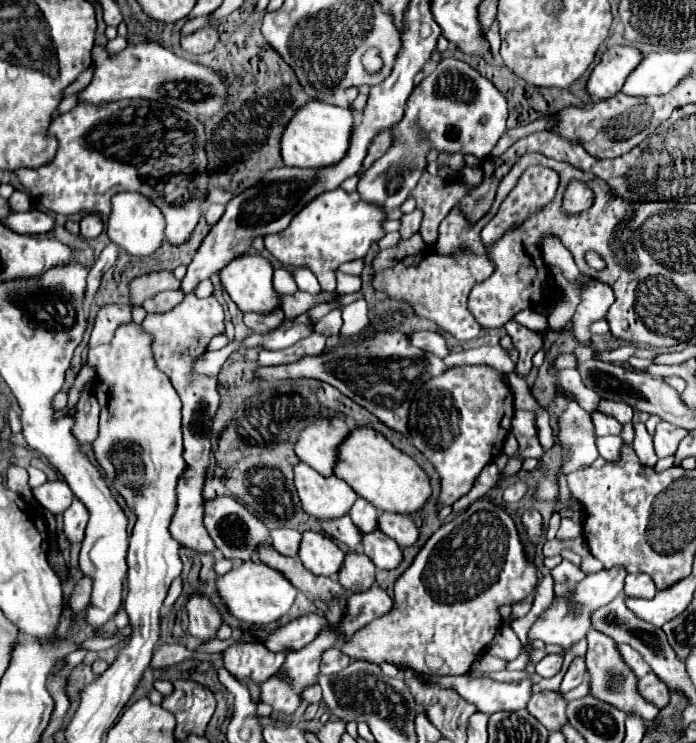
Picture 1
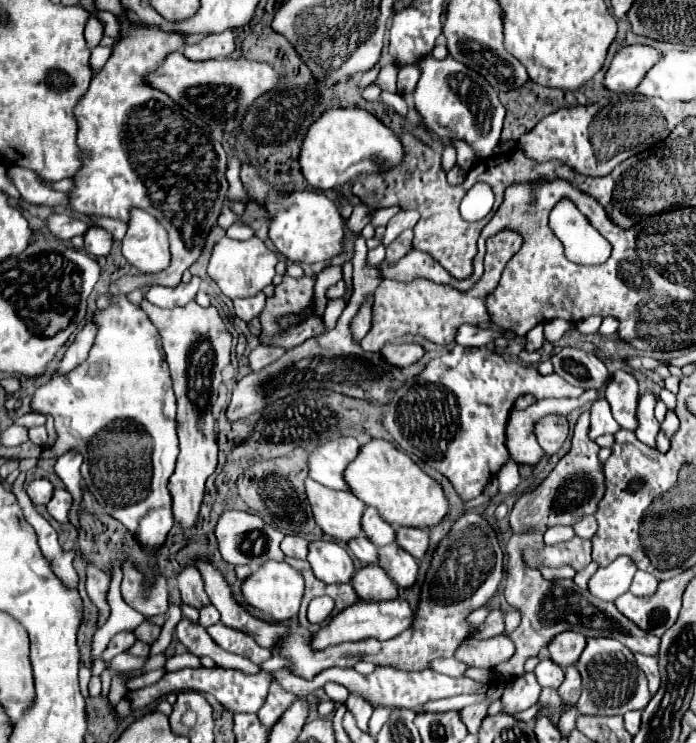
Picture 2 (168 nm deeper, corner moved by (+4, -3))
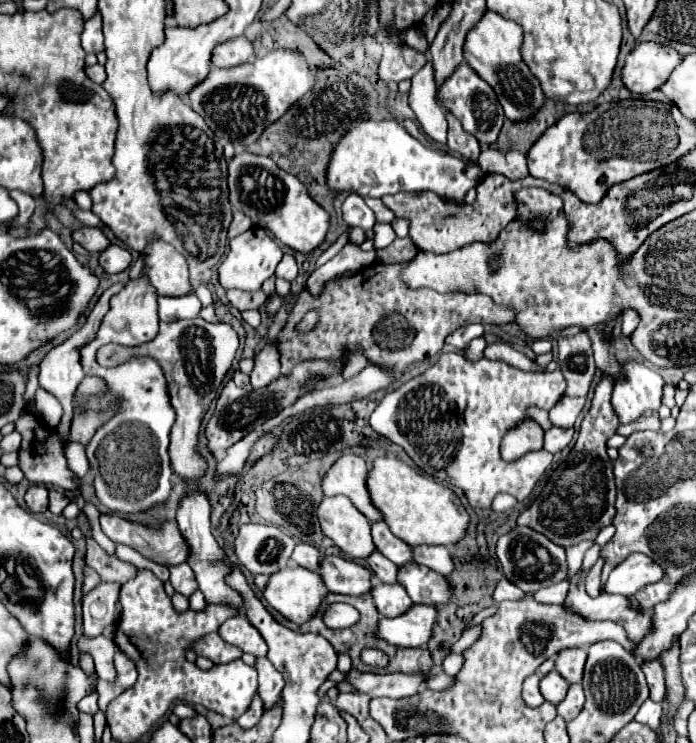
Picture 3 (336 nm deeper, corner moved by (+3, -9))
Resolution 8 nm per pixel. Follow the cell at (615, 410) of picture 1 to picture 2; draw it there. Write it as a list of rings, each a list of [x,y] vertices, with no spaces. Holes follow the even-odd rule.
[[[586,390],[580,398],[548,398],[538,400],[526,410],[512,410],[508,426],[506,426],[506,448],[516,462],[536,464],[546,458],[546,452],[538,446],[534,438],[534,422],[544,418],[546,414],[568,416],[578,406],[588,406],[590,402],[598,400],[596,390]]]

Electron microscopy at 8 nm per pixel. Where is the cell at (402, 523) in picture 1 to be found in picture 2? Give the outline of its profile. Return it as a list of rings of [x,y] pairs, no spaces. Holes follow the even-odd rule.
[[[398,528],[396,530],[396,544],[402,546],[406,552],[410,552],[416,560],[422,560],[424,554],[428,552],[428,546],[430,546],[428,530]]]

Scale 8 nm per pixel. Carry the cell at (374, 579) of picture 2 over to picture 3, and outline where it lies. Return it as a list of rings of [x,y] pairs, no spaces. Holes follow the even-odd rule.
[[[377,584],[371,588],[371,596],[381,616],[399,616],[413,604],[399,584]]]

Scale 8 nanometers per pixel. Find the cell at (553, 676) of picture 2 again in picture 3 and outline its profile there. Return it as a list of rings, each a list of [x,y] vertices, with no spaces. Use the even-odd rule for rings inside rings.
[[[551,670],[549,674],[545,674],[545,676],[541,678],[539,688],[541,688],[541,694],[543,694],[543,698],[545,698],[547,702],[559,704],[559,702],[565,698],[565,694],[567,694],[569,682],[567,682],[557,670]]]

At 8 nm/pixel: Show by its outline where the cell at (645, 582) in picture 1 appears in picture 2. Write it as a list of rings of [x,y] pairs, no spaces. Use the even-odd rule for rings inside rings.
[[[636,572],[634,580],[632,580],[632,586],[630,586],[630,592],[636,594],[636,596],[648,596],[648,594],[654,594],[654,590],[658,588],[658,580],[648,574],[648,572]]]

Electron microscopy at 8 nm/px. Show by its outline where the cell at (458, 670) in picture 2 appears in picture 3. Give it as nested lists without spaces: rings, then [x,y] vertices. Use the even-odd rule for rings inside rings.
[[[349,672],[347,680],[363,694],[377,698],[377,696],[389,696],[389,698],[403,698],[419,692],[419,684],[423,684],[429,678],[431,672],[421,674],[367,674],[367,672]]]

